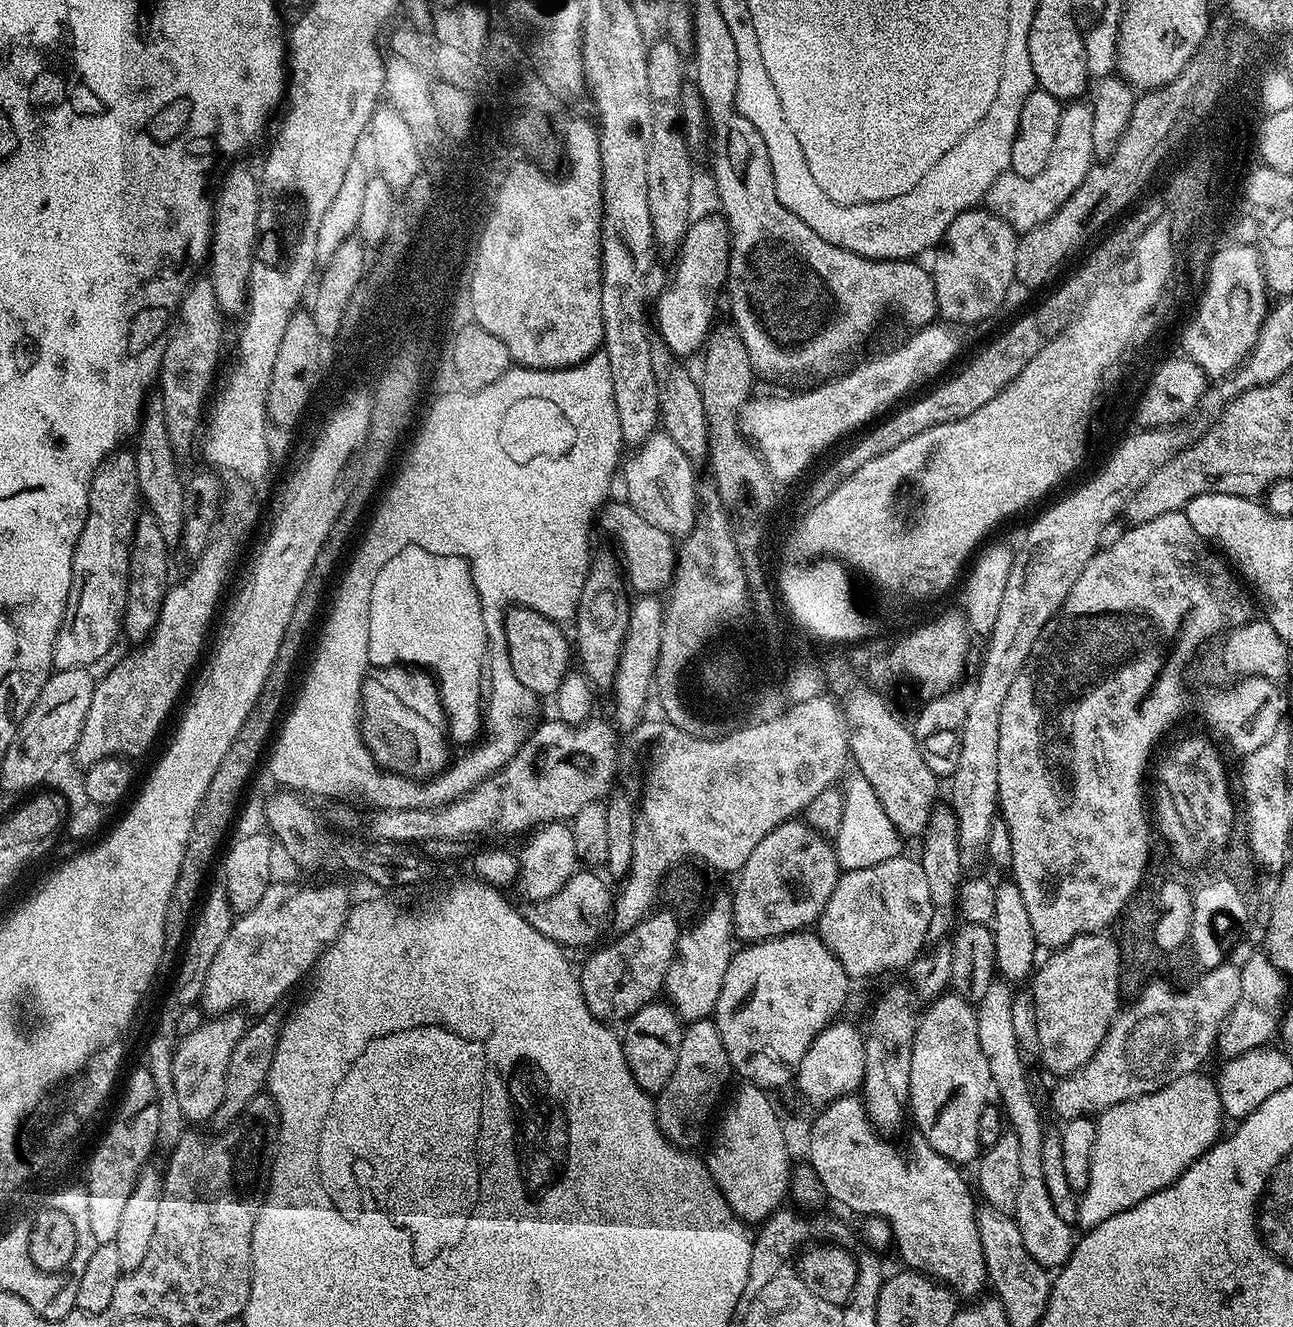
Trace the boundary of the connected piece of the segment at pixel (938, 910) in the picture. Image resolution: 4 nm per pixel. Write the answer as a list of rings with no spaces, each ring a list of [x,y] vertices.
[[[937,806],[932,809],[932,817],[928,819],[928,829],[924,831],[922,843],[924,845],[920,848],[918,859],[922,866],[922,874],[926,874],[926,882],[930,885],[930,902],[932,903],[928,940],[942,942],[949,937],[957,923],[958,897],[961,895],[962,883],[958,826],[956,815],[952,812],[951,807]]]

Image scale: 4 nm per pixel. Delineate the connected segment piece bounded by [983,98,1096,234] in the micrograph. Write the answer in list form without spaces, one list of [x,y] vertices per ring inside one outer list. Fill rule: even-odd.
[[[1087,99],[1065,103],[1060,109],[1058,138],[1054,138],[1054,150],[1046,170],[1034,174],[1034,178],[1022,178],[1011,170],[1003,172],[984,195],[983,203],[989,212],[1001,216],[1017,233],[1023,234],[1046,222],[1082,186],[1082,178],[1092,169],[1096,160],[1092,134],[1094,110]]]

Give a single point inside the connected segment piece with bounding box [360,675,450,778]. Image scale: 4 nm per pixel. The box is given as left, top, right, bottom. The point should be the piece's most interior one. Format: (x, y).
(388, 746)

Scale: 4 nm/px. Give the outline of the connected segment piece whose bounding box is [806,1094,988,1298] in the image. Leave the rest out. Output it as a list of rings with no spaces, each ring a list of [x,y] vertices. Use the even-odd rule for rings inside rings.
[[[856,1094],[843,1096],[836,1103],[827,1105],[814,1120],[806,1160],[812,1164],[821,1179],[829,1201],[837,1200],[842,1207],[857,1212],[860,1218],[880,1217],[889,1224],[892,1230],[892,1244],[900,1251],[900,1256],[908,1263],[905,1265],[909,1269],[947,1284],[957,1297],[979,1297],[983,1293],[980,1291],[988,1284],[988,1271],[976,1221],[978,1200],[970,1184],[968,1189],[968,1184],[960,1173],[963,1171],[951,1160],[936,1153],[923,1138],[916,1138],[909,1146],[908,1153],[895,1148],[890,1141],[883,1138],[885,1137],[878,1134],[872,1124],[864,1108],[863,1099]]]

